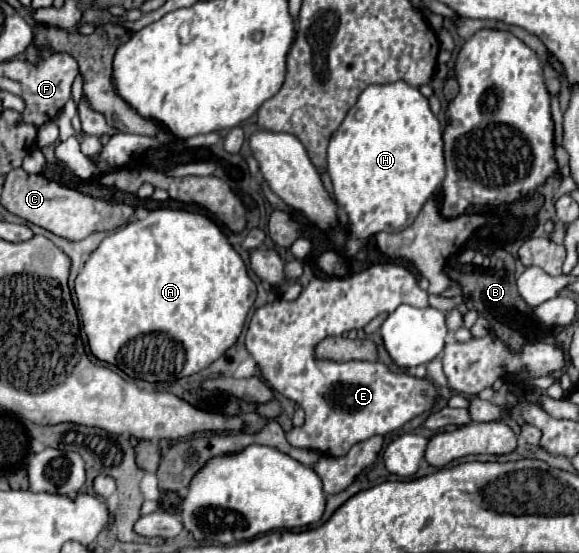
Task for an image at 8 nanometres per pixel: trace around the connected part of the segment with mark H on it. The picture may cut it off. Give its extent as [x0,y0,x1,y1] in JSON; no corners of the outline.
[328,80,446,258]

